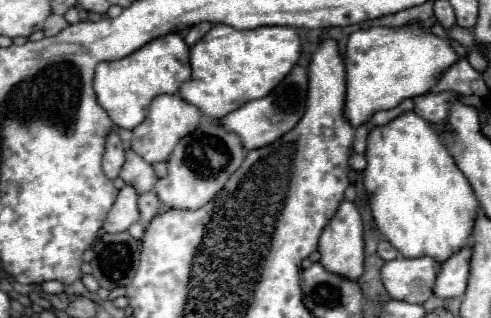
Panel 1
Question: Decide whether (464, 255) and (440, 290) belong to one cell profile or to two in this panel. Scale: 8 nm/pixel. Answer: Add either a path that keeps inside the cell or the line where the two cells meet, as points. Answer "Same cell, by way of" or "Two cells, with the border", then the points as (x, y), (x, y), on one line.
Same cell, by way of (441, 282)

